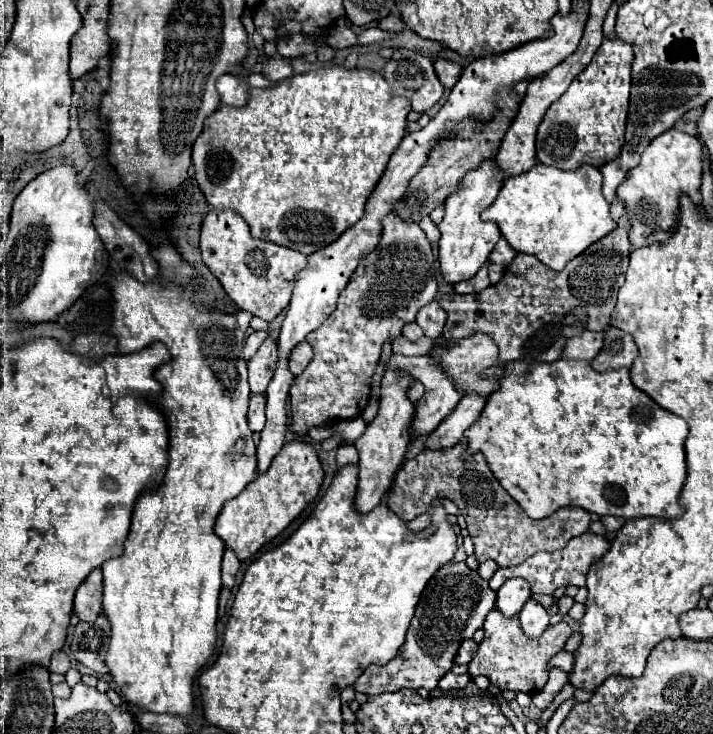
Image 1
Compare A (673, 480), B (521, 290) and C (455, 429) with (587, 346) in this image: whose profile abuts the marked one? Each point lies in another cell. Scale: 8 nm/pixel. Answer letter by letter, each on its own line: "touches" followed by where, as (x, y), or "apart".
A: touches (576, 359)
B: touches (578, 335)
C: apart

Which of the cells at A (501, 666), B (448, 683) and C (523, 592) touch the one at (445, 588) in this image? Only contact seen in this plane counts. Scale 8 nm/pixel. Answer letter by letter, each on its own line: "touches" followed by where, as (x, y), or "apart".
A: touches (486, 617)
B: touches (442, 677)
C: touches (495, 599)

